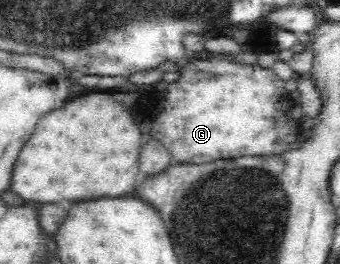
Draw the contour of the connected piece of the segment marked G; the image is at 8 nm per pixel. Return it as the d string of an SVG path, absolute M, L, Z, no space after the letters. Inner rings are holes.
M209 53L206 59L192 57L180 66L179 80L167 85L163 110L151 126L150 136L169 151L173 163L203 164L217 159L242 156L277 156L297 148L300 124L291 116L294 104L285 91L285 81L273 69L229 60L228 56Z

